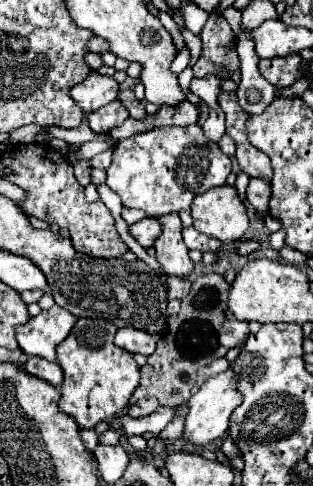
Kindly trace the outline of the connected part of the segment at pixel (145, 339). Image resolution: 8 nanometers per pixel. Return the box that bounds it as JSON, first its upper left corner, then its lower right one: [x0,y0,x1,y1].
[115,328,155,356]

